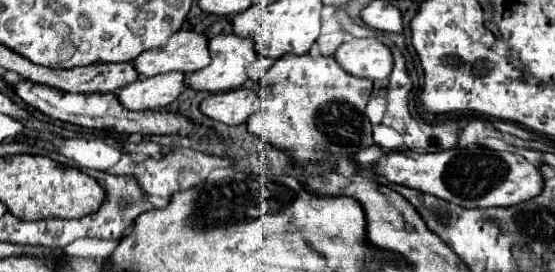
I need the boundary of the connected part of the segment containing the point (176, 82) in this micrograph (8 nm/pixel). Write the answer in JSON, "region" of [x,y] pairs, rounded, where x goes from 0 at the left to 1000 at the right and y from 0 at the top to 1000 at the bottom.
{"region":[[[297,268],[279,276],[276,290],[247,290],[236,313],[225,313],[211,335],[214,371],[222,393],[232,393],[240,408],[261,408],[261,401],[294,401],[305,379],[312,379],[333,320],[326,320],[326,290],[333,276],[326,268]]]}

